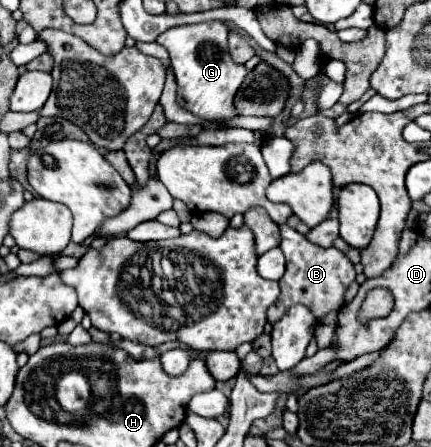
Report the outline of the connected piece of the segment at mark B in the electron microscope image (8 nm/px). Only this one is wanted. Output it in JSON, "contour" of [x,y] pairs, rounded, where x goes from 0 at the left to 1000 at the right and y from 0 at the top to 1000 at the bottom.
{"contour":[[[652,503],[647,557],[657,562],[657,570],[666,579],[666,606],[647,629],[652,660],[647,660],[643,678],[629,682],[619,696],[624,723],[647,718],[661,705],[661,696],[671,696],[671,687],[680,687],[680,682],[717,687],[717,696],[726,700],[731,714],[749,714],[754,705],[787,696],[800,682],[800,651],[824,629],[824,615],[828,615],[824,597],[805,579],[805,570],[796,570],[777,553],[759,557],[759,553],[735,553],[731,544],[717,544],[717,535],[708,526],[675,512],[671,503]]]}

